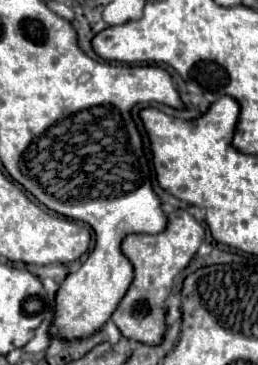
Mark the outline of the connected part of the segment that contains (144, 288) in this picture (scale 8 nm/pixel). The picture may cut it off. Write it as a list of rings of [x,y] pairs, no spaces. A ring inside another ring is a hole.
[[[173,210],[167,214],[167,228],[159,234],[129,234],[121,242],[123,254],[131,260],[135,278],[113,312],[113,322],[121,330],[121,334],[129,340],[137,340],[143,344],[159,344],[165,332],[165,298],[171,292],[173,280],[179,272],[185,270],[199,244],[203,242],[205,230],[203,226],[187,212]],[[127,244],[127,246],[125,246]],[[141,272],[141,274],[139,274]],[[139,278],[139,280],[137,280]]]

